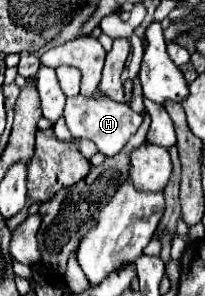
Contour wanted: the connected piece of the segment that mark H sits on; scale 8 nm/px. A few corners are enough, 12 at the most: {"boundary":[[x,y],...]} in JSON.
{"boundary":[[68,97],[66,125],[114,157],[142,115],[110,97]]}

